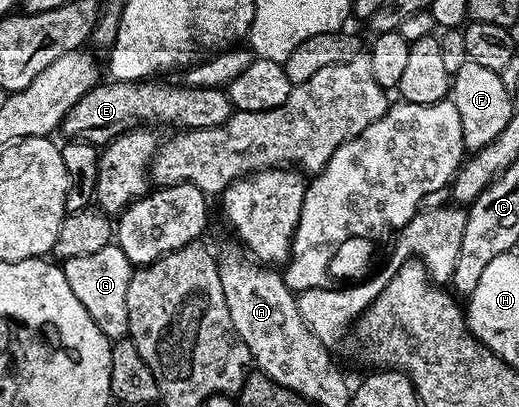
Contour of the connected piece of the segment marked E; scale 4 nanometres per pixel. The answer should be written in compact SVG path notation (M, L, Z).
M163 79L146 81L113 81L94 85L65 115L61 126L64 138L84 141L96 147L107 145L122 133L139 127L172 125L172 130L221 127L232 115L226 88L214 85L166 85Z

